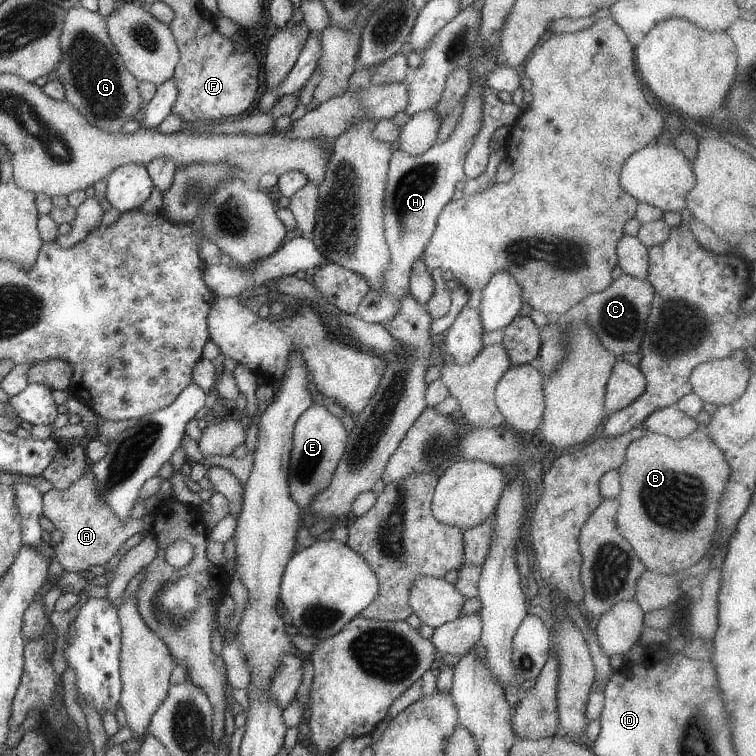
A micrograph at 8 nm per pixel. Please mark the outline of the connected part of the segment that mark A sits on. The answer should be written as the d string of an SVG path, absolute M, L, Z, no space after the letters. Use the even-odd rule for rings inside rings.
M89 467L67 488L51 489L42 494L41 506L41 514L53 524L55 532L61 533L61 542L52 546L51 558L61 566L63 573L79 574L89 570L91 566L105 566L129 537L135 533L150 531L153 524L153 512L141 519L119 520L113 510L103 504L103 500L99 502L93 472Z

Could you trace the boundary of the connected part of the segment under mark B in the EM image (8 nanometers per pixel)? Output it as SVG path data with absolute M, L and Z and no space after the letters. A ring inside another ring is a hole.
M699 429L691 432L691 434L684 438L672 440L667 436L646 432L645 436L633 440L633 442L627 446L623 463L617 470L620 477L620 490L616 498L619 506L617 507L615 514L617 532L619 532L624 540L630 545L630 548L635 551L638 560L643 562L646 570L662 575L670 575L677 571L683 571L696 562L699 562L699 560L705 556L709 546L711 546L711 536L713 536L713 532L715 532L715 510L717 504L719 504L719 498L721 498L721 494L723 494L723 488L725 488L725 484L727 484L727 480L729 479L729 466L724 460L721 450L715 446L713 440L707 436L707 433L702 429Z

